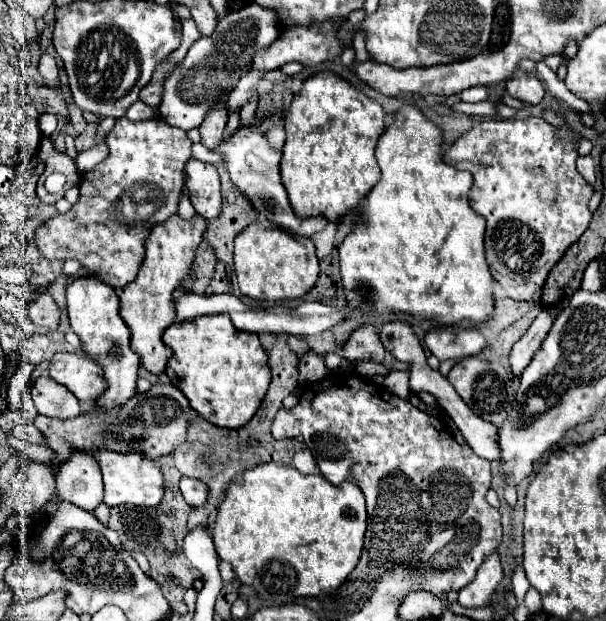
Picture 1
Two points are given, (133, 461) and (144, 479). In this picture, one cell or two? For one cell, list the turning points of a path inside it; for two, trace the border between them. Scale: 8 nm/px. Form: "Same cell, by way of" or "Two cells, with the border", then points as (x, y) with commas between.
Same cell, by way of (141, 477)

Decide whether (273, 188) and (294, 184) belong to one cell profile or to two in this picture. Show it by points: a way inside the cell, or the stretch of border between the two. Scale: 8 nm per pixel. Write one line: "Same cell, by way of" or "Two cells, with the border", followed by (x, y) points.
Two cells, with the border (282, 151), (282, 159), (279, 165), (281, 181), (295, 215), (302, 219), (321, 216), (328, 220), (328, 222)

